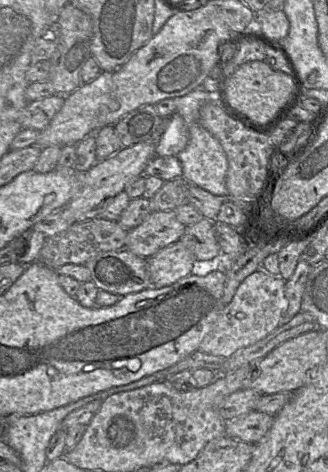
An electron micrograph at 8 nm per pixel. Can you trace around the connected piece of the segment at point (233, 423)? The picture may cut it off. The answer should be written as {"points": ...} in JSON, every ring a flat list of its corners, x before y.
{"points":[[251,411,245,415,226,420,226,435,242,442,256,444,270,430,275,416,264,412]]}

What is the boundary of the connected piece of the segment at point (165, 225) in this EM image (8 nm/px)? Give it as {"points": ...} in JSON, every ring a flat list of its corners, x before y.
{"points":[[155,211,139,226,128,230,125,249,147,259,179,241,185,229,186,226,178,221,174,211]]}

